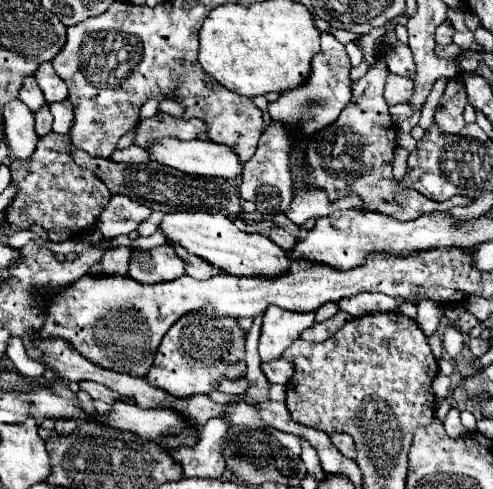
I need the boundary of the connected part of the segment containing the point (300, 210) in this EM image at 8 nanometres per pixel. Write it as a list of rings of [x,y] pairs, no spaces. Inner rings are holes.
[[[305,186],[305,190],[295,188],[295,198],[285,216],[293,224],[301,226],[309,218],[321,218],[339,208],[361,208],[361,206],[363,202],[357,196],[341,198],[339,202],[329,202],[329,198],[325,198],[325,190],[313,190],[313,186]]]

